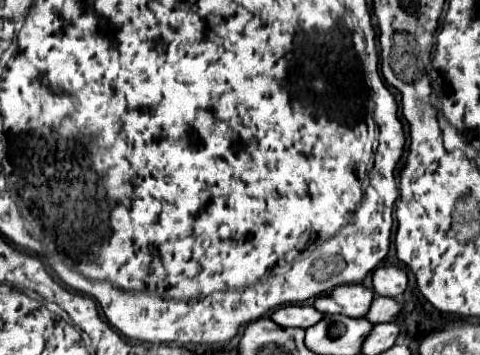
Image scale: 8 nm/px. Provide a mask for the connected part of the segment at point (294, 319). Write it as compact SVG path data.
M303 304L303 306L283 306L275 312L269 314L273 322L277 322L279 326L291 326L291 328L309 328L313 324L317 324L321 318L325 318L325 314L321 314L319 310L315 310L311 304Z

